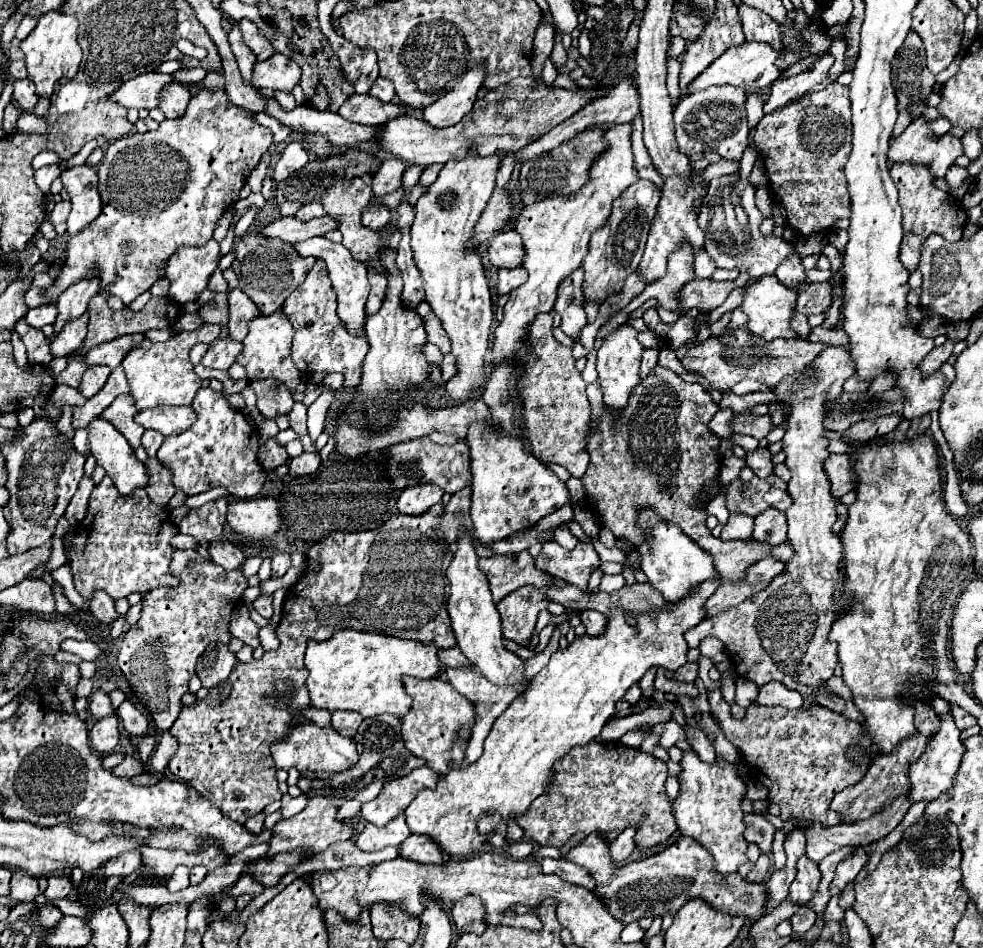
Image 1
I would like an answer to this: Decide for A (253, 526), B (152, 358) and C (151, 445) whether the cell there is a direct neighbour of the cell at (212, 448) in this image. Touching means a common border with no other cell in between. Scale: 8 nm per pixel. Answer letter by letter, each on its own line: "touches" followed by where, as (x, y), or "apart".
A: touches (245, 498)
B: touches (195, 395)
C: touches (159, 447)

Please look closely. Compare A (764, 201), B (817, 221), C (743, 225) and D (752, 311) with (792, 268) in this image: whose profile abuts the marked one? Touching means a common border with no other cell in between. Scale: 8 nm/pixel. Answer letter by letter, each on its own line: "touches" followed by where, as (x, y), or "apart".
A: apart
B: apart
C: touches (786, 259)
D: touches (782, 282)

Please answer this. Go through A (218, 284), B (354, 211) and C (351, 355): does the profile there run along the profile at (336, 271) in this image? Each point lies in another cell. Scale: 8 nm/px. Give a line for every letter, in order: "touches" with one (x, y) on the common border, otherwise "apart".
A: apart
B: touches (352, 254)
C: touches (336, 298)

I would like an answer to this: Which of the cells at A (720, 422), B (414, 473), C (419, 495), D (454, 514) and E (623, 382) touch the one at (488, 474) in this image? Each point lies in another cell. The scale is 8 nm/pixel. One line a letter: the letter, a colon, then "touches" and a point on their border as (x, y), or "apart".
A: apart
B: touches (470, 461)
C: apart
D: touches (470, 507)
E: apart

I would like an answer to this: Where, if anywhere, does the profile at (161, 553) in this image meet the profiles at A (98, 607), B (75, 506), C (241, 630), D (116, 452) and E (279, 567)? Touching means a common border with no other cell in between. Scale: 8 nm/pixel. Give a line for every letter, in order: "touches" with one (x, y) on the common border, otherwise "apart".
A: touches (104, 591)
B: touches (87, 507)
C: apart
D: touches (118, 490)
E: apart

